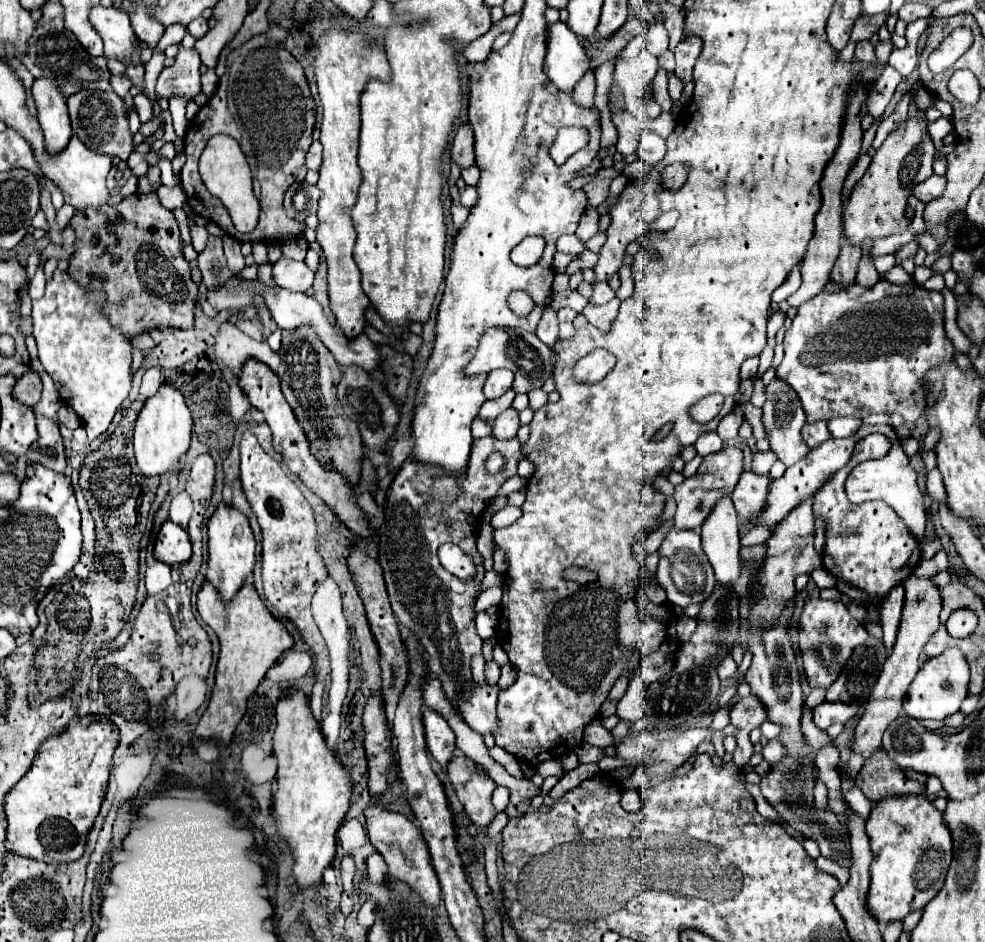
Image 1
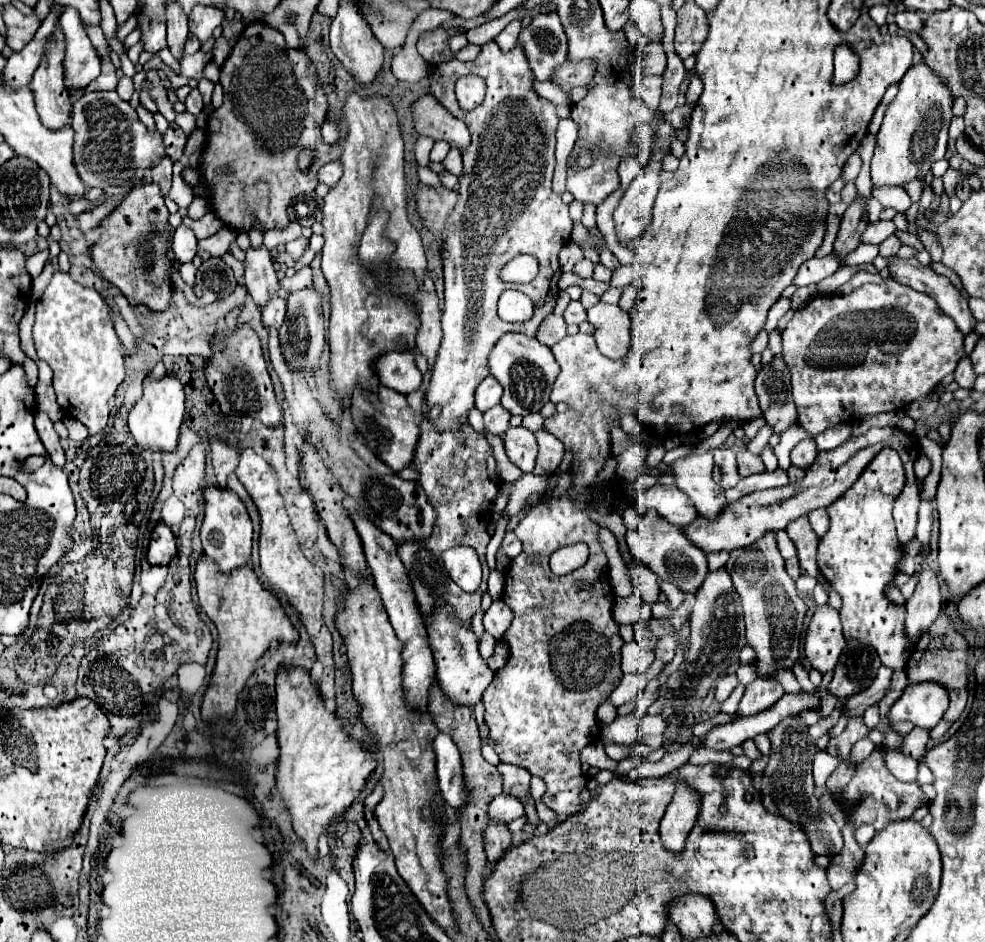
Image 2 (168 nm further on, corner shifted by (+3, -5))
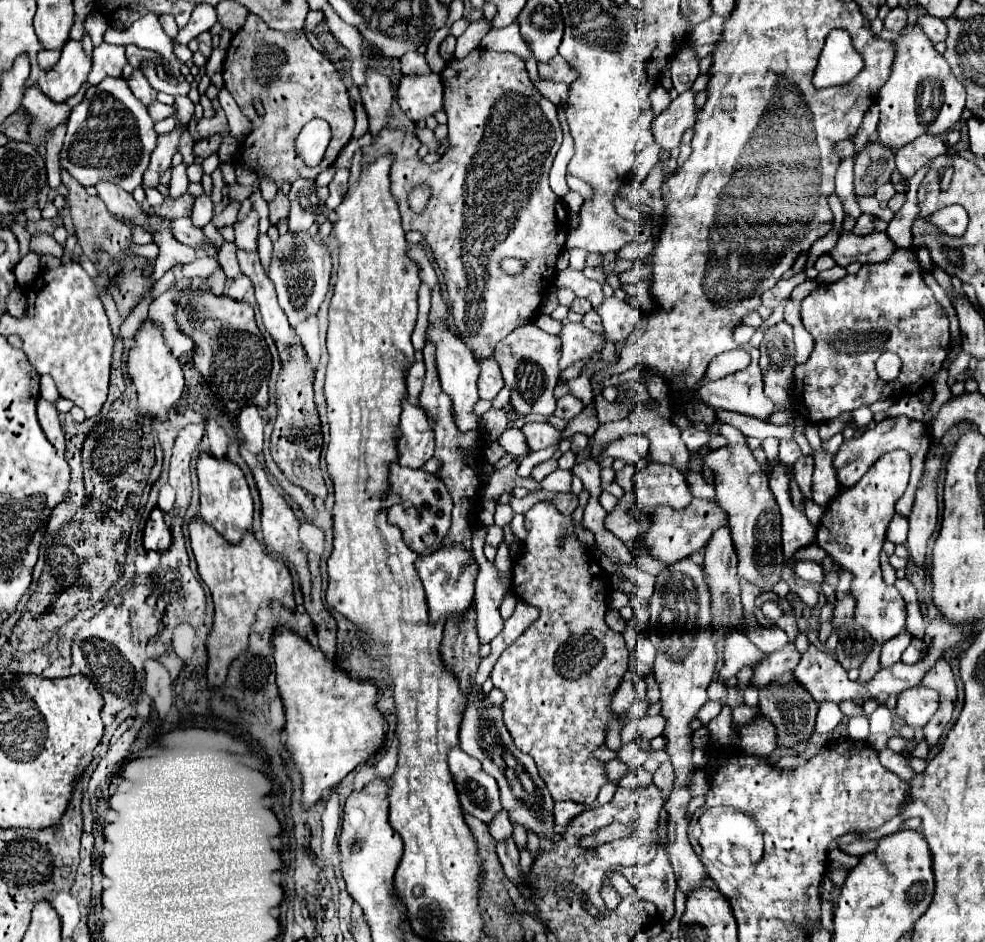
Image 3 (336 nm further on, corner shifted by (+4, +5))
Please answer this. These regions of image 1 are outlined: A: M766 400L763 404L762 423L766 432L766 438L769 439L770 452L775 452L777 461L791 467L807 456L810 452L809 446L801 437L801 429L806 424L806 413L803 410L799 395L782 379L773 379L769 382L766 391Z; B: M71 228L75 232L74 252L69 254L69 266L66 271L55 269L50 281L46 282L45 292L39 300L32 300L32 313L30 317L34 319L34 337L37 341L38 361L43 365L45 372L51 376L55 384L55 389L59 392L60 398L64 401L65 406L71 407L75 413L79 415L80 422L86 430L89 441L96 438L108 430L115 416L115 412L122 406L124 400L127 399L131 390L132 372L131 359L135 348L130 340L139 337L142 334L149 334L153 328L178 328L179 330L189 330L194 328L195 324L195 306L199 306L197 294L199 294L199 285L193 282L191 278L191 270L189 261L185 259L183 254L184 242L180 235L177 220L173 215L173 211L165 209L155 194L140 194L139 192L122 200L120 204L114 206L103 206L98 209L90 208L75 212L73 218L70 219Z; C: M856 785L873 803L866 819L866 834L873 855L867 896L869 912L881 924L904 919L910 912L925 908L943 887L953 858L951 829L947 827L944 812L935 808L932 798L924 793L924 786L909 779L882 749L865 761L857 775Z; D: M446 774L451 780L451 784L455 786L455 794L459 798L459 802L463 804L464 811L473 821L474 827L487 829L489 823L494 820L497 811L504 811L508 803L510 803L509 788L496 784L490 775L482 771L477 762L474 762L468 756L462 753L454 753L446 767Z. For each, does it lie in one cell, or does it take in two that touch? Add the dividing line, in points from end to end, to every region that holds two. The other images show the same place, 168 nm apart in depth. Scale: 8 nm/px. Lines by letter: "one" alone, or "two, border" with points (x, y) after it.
A: one
B: two, border (67, 271), (86, 291), (99, 290), (103, 294), (102, 315), (129, 341)
C: two, border (923, 793), (883, 796), (873, 804)
D: two, border (498, 785), (491, 793), (491, 804), (496, 811)

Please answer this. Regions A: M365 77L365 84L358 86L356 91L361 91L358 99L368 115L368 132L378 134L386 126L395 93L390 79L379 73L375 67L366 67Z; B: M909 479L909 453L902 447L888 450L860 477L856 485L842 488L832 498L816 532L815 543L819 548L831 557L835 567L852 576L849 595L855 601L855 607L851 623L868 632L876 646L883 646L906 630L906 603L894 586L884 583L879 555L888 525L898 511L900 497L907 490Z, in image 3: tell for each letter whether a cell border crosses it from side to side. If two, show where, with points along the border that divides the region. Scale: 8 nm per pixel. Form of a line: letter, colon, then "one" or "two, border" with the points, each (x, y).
A: one
B: one

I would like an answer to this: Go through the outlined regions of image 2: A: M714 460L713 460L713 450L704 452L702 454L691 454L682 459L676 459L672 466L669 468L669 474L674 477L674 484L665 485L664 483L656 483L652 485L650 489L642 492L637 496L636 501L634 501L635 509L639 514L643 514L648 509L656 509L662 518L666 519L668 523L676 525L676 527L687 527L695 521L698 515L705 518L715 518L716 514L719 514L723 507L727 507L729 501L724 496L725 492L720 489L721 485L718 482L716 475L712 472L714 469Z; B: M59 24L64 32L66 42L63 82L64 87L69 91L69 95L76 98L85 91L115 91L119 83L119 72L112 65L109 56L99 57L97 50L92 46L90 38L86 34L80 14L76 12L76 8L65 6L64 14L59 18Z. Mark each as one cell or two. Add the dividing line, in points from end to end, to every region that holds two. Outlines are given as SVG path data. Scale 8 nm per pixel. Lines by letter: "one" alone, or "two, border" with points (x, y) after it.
A: two, border (674, 484), (693, 502), (699, 514)
B: two, border (101, 58), (100, 73), (85, 90)

